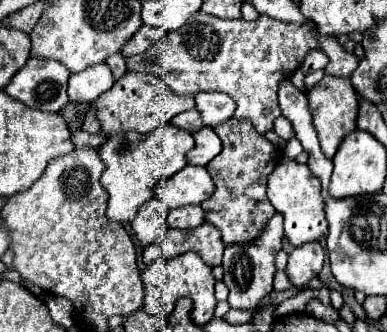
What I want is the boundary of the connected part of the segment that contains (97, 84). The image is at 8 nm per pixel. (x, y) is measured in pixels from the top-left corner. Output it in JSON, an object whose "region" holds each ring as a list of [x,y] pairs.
{"region":[[[106,63],[92,65],[84,71],[70,73],[68,77],[68,95],[76,103],[92,103],[98,95],[108,91],[114,85],[112,71]]]}

